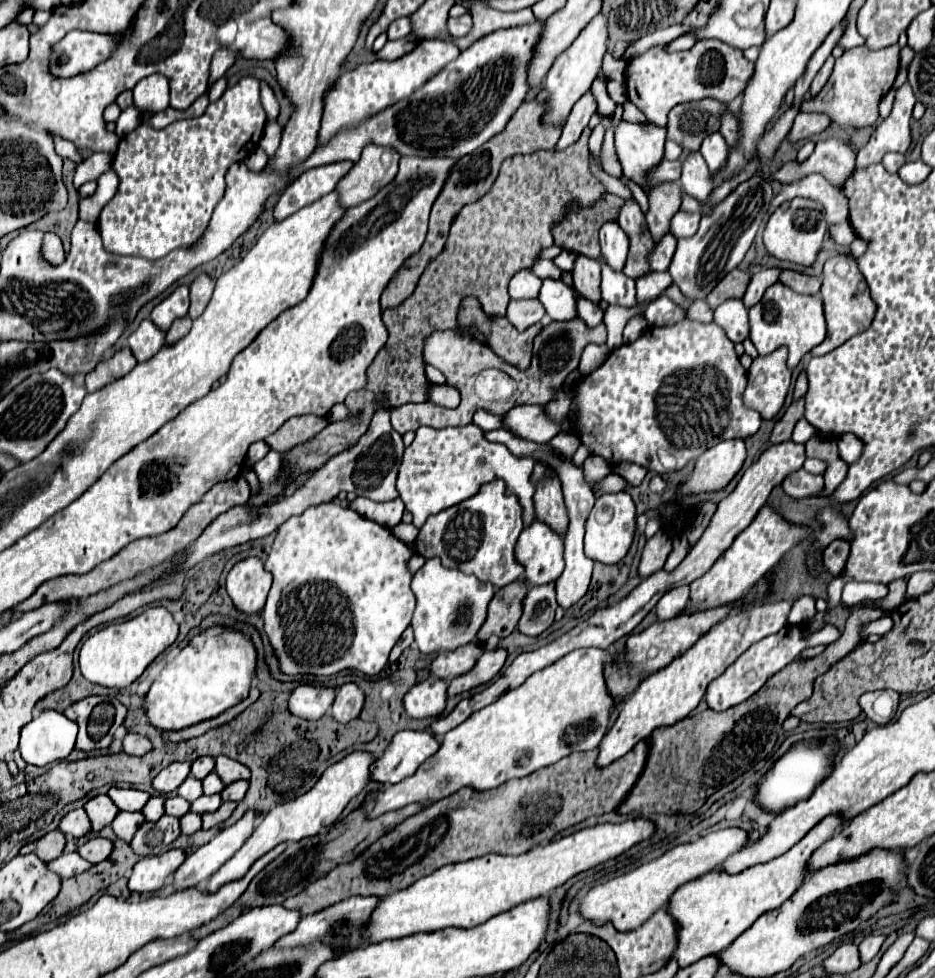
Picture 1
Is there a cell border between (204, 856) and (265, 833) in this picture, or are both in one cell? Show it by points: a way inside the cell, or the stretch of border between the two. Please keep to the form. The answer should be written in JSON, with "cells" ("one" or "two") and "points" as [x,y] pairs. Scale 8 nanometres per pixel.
{"cells":"two","points":[[203,888],[209,882],[209,879],[251,837],[261,815]]}

